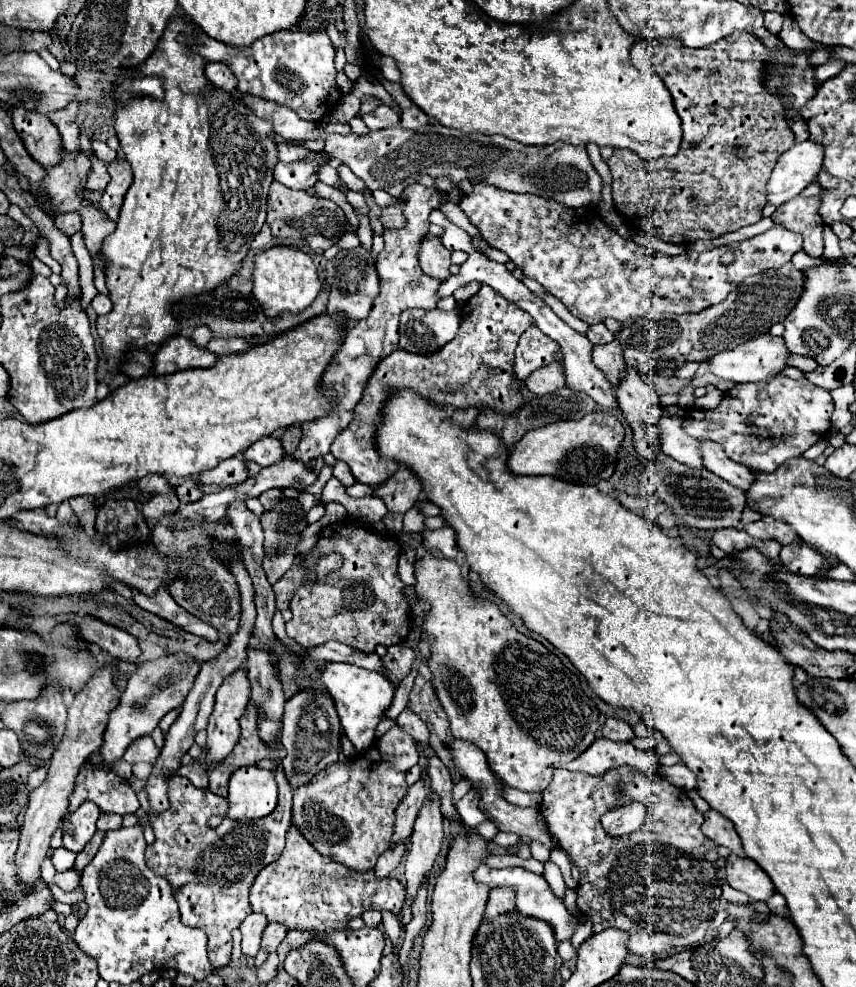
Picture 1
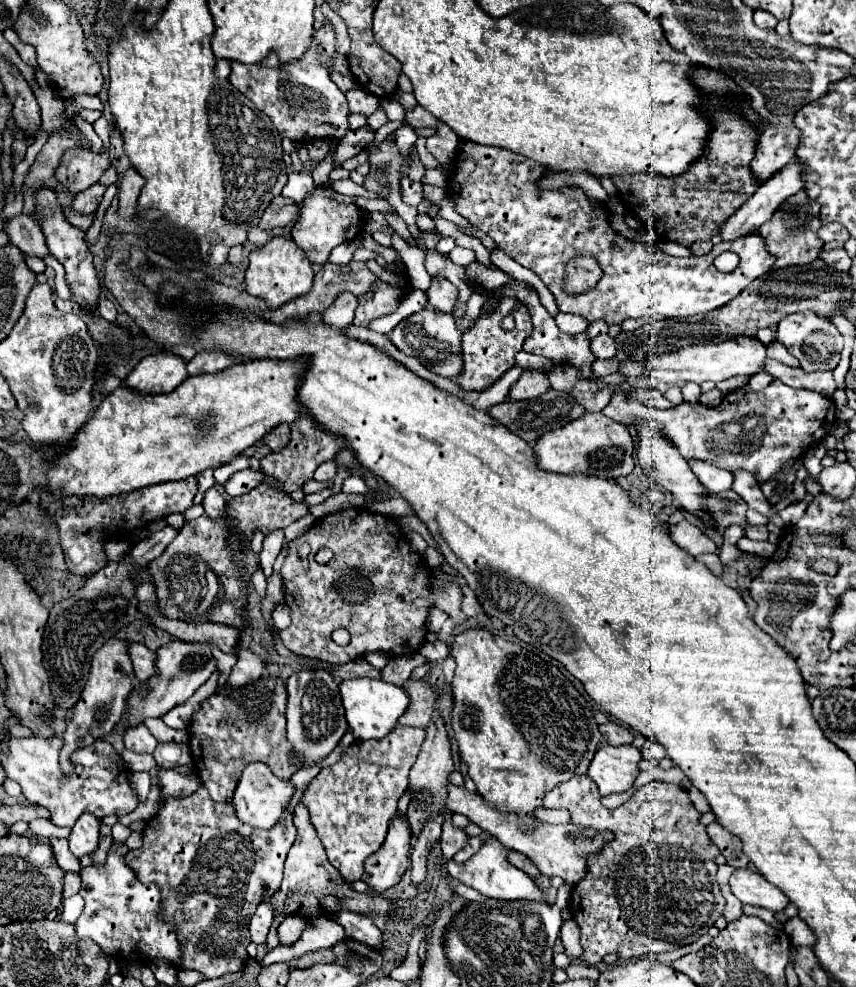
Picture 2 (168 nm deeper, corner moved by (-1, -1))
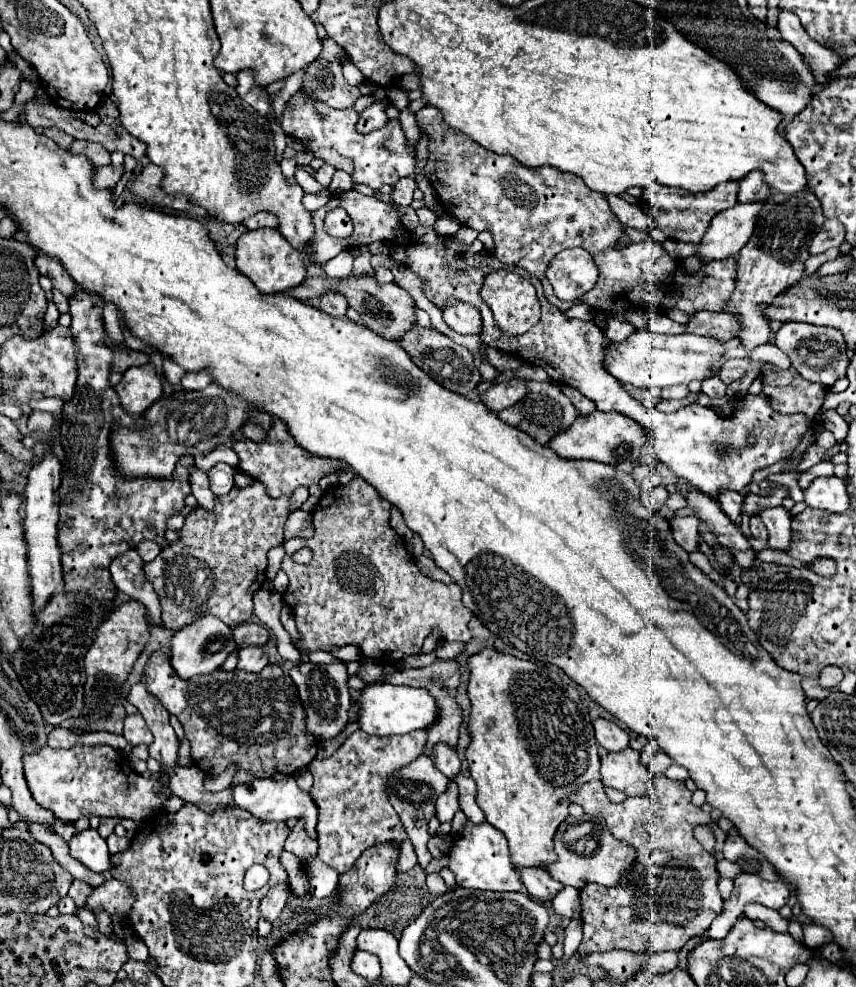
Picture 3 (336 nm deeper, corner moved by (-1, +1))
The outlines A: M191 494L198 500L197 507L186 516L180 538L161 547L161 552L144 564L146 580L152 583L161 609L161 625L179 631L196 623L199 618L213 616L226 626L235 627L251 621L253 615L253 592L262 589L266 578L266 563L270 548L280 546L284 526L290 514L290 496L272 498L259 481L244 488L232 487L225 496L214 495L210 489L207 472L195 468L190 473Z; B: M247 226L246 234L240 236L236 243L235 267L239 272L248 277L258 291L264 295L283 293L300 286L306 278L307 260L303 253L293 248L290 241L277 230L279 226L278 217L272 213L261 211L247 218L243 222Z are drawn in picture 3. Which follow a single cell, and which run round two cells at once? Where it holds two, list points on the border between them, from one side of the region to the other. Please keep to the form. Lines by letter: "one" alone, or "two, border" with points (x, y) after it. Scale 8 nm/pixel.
A: two, border (217, 497), (215, 499), (215, 506), (210, 511), (205, 510), (200, 505), (197, 506)
B: two, border (276, 229), (257, 227), (249, 231)

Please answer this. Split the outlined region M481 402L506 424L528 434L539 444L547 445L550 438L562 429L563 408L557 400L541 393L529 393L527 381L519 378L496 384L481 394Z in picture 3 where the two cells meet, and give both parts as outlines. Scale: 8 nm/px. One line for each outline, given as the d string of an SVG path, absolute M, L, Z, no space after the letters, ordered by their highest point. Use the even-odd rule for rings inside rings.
M519 378L504 381L496 384L481 394L481 402L489 408L490 411L496 413L504 410L522 400L526 394L529 394L527 381Z
M541 393L526 394L513 406L495 414L502 422L522 430L542 445L547 445L550 438L562 429L562 405Z

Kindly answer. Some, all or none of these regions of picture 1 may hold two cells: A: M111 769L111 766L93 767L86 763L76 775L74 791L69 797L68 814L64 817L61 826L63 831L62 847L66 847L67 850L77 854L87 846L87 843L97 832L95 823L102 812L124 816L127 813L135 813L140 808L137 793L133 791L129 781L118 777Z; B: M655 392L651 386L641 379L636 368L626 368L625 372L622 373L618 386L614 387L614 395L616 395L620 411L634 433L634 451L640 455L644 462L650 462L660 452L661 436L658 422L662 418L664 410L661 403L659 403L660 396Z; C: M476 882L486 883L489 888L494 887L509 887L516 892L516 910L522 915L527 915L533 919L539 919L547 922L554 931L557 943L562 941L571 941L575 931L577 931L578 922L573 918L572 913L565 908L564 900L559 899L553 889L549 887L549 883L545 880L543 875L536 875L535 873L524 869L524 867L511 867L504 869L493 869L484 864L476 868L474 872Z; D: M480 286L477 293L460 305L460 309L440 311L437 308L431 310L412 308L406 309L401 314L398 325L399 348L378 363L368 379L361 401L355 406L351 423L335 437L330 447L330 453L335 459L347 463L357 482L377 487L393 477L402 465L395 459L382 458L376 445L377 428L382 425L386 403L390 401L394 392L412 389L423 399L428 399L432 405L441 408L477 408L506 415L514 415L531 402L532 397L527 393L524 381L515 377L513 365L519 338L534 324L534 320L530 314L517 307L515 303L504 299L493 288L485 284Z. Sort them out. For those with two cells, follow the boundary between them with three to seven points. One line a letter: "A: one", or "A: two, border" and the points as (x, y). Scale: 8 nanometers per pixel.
A: two, border (102, 811), (91, 800), (85, 799), (68, 813)
B: one
C: one
D: two, border (460, 309), (460, 323), (456, 333), (437, 351), (418, 353), (399, 348)

